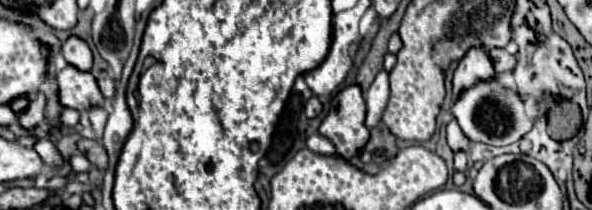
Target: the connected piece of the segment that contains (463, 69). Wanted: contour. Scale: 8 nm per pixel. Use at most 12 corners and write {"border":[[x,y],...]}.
{"border":[[471,47],[455,67],[453,95],[495,75],[485,47]]}

